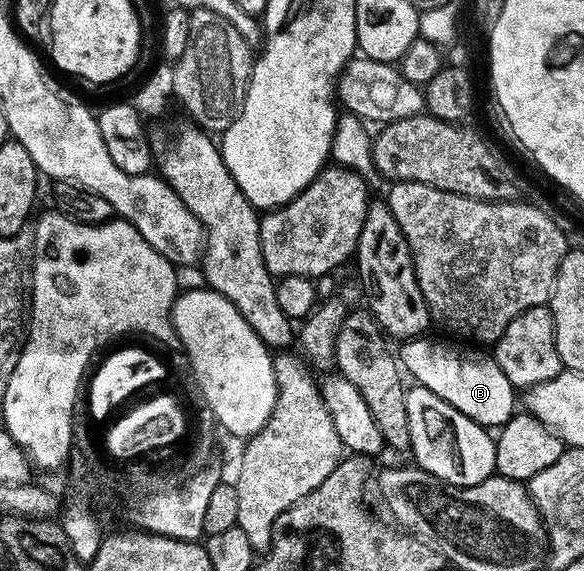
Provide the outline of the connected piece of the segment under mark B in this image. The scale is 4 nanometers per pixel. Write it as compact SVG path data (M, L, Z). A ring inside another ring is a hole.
M430 338L406 340L400 345L401 356L411 362L416 374L421 378L422 387L443 398L455 410L467 414L477 424L500 426L514 415L513 392L515 386L503 374L503 370L492 362L480 364L477 360L464 360L457 352L452 352L445 344L436 344Z

